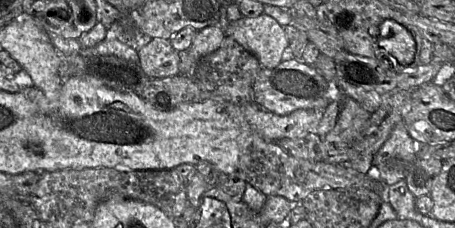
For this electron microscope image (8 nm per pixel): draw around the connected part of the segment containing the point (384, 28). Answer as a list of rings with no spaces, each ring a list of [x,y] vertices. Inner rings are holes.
[[[386,19],[379,25],[377,42],[386,55],[386,60],[381,63],[389,63],[389,66],[400,69],[402,73],[413,71],[412,67],[398,64],[410,64],[415,58],[416,41],[406,27],[395,20]]]

